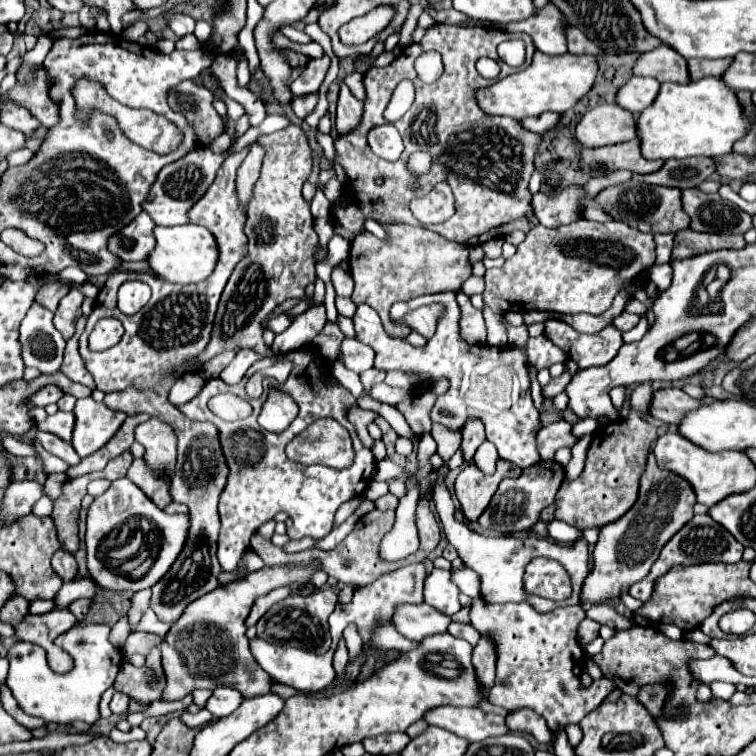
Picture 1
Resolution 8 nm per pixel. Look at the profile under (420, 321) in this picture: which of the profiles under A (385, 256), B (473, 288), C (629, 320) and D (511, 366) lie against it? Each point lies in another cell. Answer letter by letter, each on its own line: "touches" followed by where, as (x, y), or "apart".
A: touches (405, 324)
B: apart
C: apart
D: touches (425, 305)

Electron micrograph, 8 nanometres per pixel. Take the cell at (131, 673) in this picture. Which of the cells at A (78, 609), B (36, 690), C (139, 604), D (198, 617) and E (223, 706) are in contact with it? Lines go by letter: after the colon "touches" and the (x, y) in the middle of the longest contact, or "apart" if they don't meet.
A: apart
B: touches (117, 673)
C: apart
D: touches (163, 671)
E: apart

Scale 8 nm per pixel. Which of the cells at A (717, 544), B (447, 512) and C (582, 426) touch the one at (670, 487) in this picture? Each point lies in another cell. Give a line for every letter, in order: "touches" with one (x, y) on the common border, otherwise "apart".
A: touches (660, 551)
B: touches (583, 585)
C: apart

